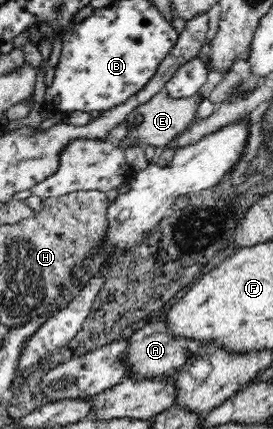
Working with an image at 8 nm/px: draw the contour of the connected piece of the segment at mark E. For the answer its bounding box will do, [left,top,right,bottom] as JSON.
[127,90,201,148]

